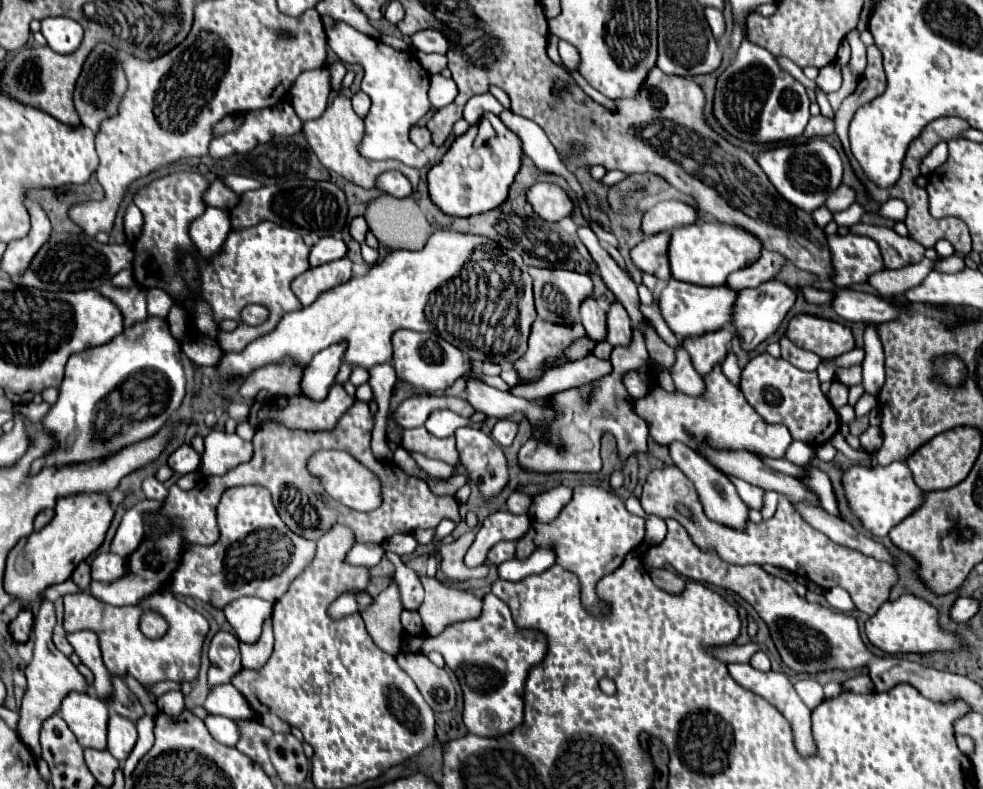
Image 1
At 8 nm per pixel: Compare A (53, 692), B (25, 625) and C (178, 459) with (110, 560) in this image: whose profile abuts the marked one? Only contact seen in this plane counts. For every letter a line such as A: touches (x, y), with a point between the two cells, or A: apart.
A: apart
B: apart
C: apart

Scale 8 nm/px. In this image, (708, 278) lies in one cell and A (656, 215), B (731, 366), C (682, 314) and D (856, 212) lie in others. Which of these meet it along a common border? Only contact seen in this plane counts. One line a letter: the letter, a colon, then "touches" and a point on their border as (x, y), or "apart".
A: touches (685, 225)
B: apart
C: touches (696, 284)
D: apart

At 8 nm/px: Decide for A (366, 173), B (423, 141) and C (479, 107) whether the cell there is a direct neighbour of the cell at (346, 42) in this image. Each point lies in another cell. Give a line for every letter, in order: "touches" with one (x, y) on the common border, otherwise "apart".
A: touches (380, 160)
B: touches (412, 141)
C: apart

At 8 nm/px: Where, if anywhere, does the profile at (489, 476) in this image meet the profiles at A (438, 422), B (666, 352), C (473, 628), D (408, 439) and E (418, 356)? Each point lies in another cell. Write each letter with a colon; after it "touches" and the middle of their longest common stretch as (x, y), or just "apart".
A: touches (464, 426)
B: apart
C: apart
D: touches (455, 447)
E: apart

